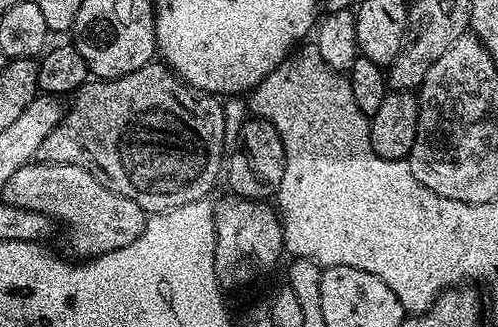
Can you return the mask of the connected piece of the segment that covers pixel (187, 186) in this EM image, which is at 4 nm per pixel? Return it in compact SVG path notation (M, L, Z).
M154 61L135 69L135 73L121 75L118 79L101 79L90 81L72 96L73 108L62 114L59 125L47 133L43 139L43 145L39 145L36 158L42 163L79 163L96 169L111 184L114 191L120 195L131 197L147 213L163 213L172 207L178 207L184 203L200 203L206 198L205 194L217 183L217 174L222 174L223 160L227 155L225 147L225 107L216 99L216 94L205 89L192 87L176 71L170 69L164 62Z

